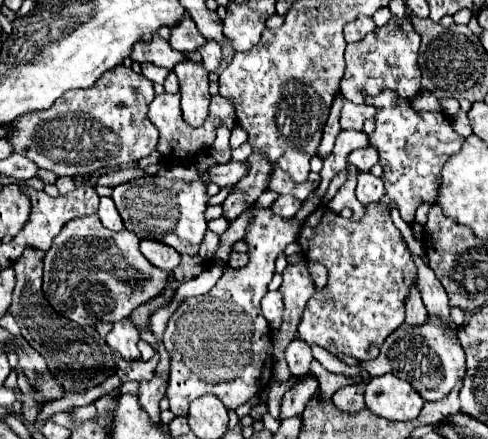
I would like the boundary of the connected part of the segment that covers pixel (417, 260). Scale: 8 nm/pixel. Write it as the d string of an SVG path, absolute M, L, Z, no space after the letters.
M412 256L414 264L416 264L416 286L422 294L424 306L428 310L428 314L438 316L440 320L446 320L446 324L450 324L456 330L456 324L450 318L450 306L446 300L446 292L442 288L442 284L438 284L434 272L430 272L430 268L424 264L424 260L420 256Z

